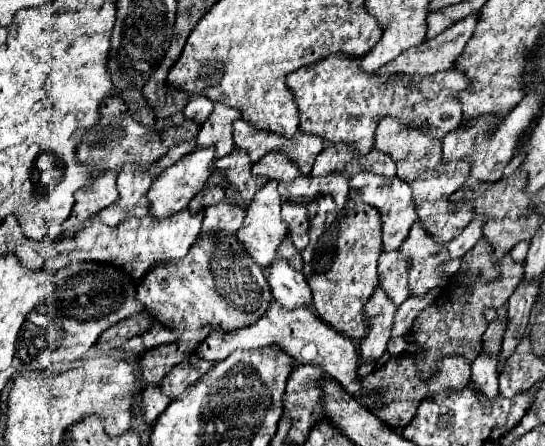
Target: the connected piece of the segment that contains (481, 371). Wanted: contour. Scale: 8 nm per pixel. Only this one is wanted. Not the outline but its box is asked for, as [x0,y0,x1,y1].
[470,353,498,401]

